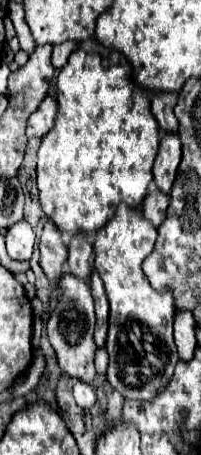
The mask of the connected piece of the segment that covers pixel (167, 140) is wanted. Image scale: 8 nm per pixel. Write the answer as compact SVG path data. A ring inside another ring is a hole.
M164 134L160 138L160 150L154 162L154 182L158 188L162 188L166 194L170 192L174 178L176 178L176 168L182 158L182 144L178 134Z

